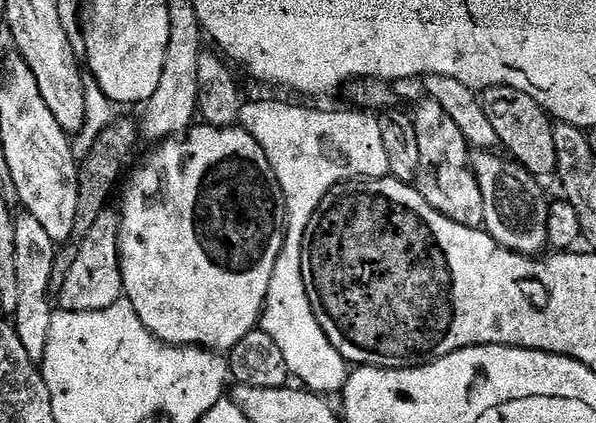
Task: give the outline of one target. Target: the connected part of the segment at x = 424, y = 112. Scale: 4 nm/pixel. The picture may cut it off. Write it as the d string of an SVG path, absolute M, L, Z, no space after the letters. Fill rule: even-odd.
M424 97L421 103L414 110L414 133L418 133L418 173L414 184L417 191L429 205L438 213L450 217L458 225L467 227L483 228L484 225L484 202L482 201L482 189L478 185L476 175L472 171L473 152L468 146L466 137L462 137L462 129L454 125L454 120L450 118L450 113L438 105L438 101Z

